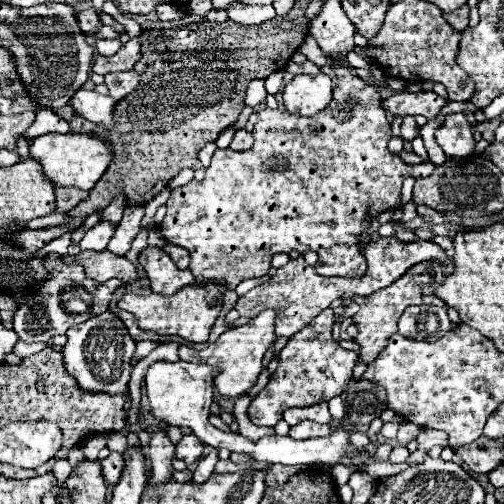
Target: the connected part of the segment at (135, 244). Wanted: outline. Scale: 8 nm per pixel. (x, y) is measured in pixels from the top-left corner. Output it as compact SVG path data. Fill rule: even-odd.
M141 228L141 231L139 231L136 238L132 242L130 252L126 254L126 258L128 258L128 260L130 260L134 264L134 266L136 266L136 268L139 270L138 274L140 278L146 277L146 273L138 262L138 254L148 246L148 232L149 231L147 228Z

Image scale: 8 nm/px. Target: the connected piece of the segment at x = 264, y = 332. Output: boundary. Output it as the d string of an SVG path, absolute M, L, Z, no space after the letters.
M262 312L252 320L250 326L238 326L238 328L226 330L214 344L200 348L200 352L194 350L192 346L180 346L178 356L180 356L180 360L186 360L186 362L220 366L220 374L214 380L216 390L222 396L232 396L232 398L242 396L256 384L256 380L262 372L262 358L276 340L274 320L276 320L274 312Z

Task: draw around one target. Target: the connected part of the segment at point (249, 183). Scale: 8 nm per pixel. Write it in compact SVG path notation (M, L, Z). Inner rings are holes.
M332 64L332 68L334 68L334 72L336 72L336 78L338 78L338 86L334 88L334 94L332 94L332 102L328 104L328 108L324 108L322 112L318 112L318 114L314 114L312 118L300 118L300 116L294 116L294 114L288 114L288 112L284 112L284 110L268 110L268 108L262 108L262 110L258 110L258 122L254 124L254 130L252 130L252 134L254 134L254 146L250 148L250 150L246 150L246 152L234 152L234 150L230 150L230 148L226 148L226 150L216 150L214 152L214 158L212 158L212 164L210 164L210 168L206 170L206 176L204 176L204 180L202 182L196 182L196 180L192 180L192 182L188 182L186 186L180 186L180 188L174 188L172 190L172 194L170 194L170 198L168 198L168 202L166 202L166 208L168 208L168 212L166 212L166 216L164 216L164 220L160 222L160 234L164 236L164 240L166 242L170 242L170 244L174 244L174 246L182 246L182 248L186 248L188 252L190 252L190 270L192 270L192 274L196 276L196 280L198 282L202 282L202 284L208 284L208 282L214 282L214 284L224 284L224 286L228 286L228 290L234 290L244 278L254 278L254 276L264 276L266 272L268 272L268 268L270 268L270 258L274 256L274 254L278 254L278 252L282 252L282 254L290 254L292 250L298 250L300 254L304 254L304 252L308 252L308 250L314 250L320 258L318 258L318 264L316 264L316 272L318 274L322 274L322 276L344 276L344 278L356 278L356 276L364 276L366 274L366 262L348 262L348 260L344 260L344 262L338 262L338 248L356 248L356 244L358 244L358 238L360 238L360 234L356 234L356 232L360 232L360 228L356 228L356 226L352 226L352 222L362 222L370 212L372 212L372 216L378 216L378 214L382 214L382 212L386 212L386 210L396 210L396 208L400 208L400 198L402 198L402 194L400 194L400 190L402 190L402 182L404 182L404 174L406 174L406 170L408 170L408 166L410 164L406 164L398 154L392 154L390 150L388 150L388 140L392 138L392 132L390 132L390 122L388 122L388 116L386 116L386 110L382 108L382 98L380 98L380 92L378 92L378 88L376 86L366 86L366 82L364 80L360 80L352 70L346 70L344 66L340 66L340 64Z

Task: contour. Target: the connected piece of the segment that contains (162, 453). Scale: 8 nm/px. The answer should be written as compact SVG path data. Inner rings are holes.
M160 428L158 432L152 434L152 442L150 442L150 448L148 448L148 458L150 458L150 466L152 466L152 478L148 480L150 486L172 480L174 448L176 446L170 442L164 428Z

